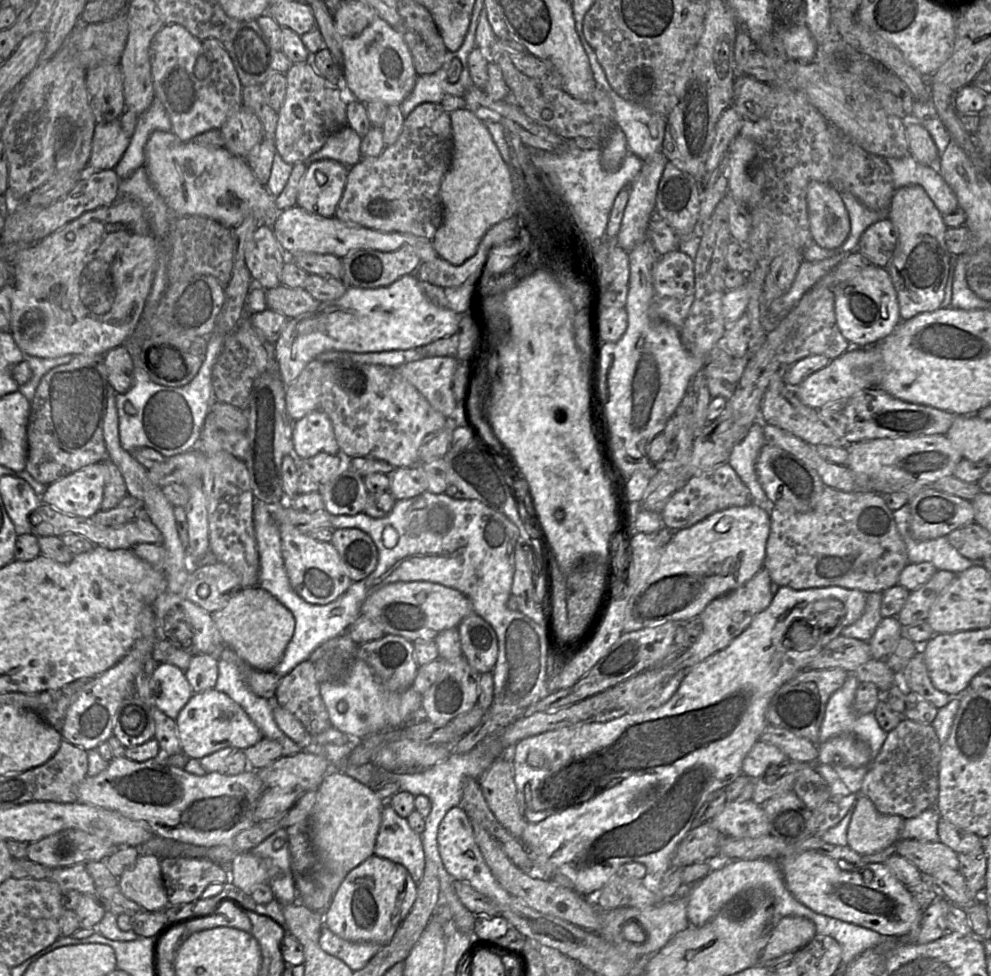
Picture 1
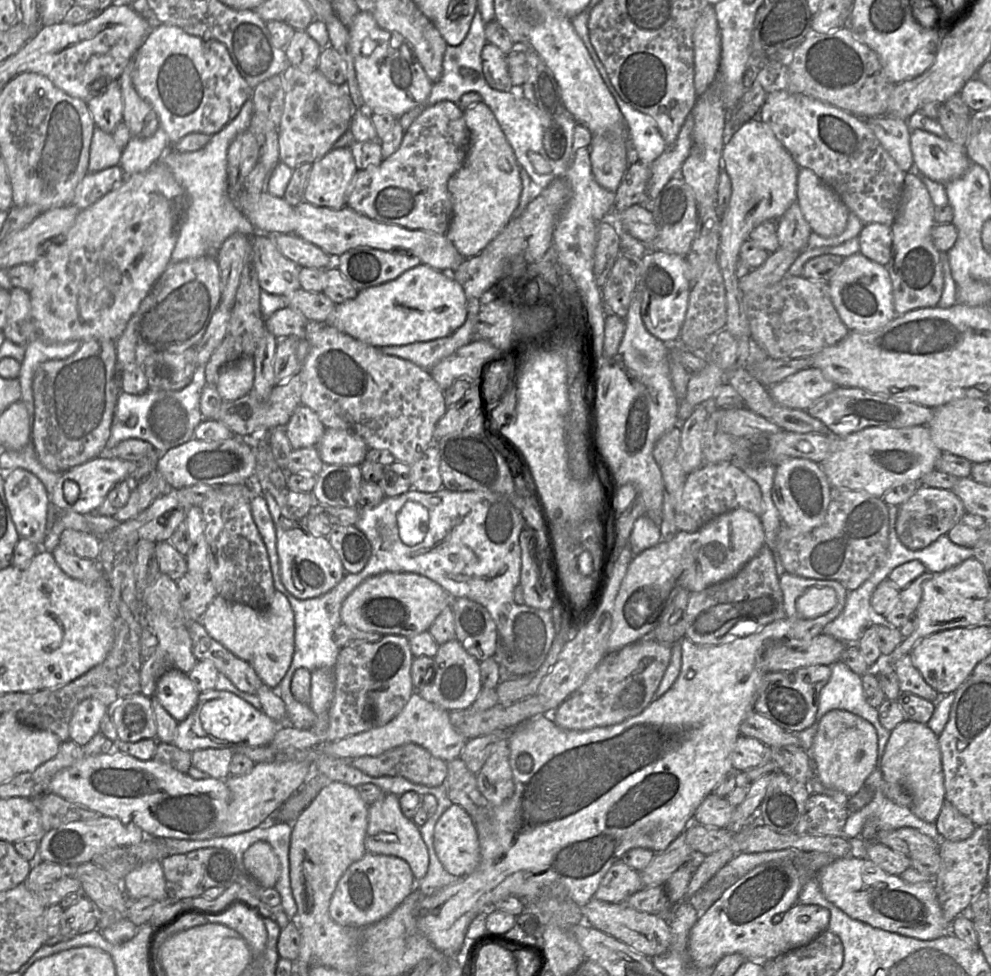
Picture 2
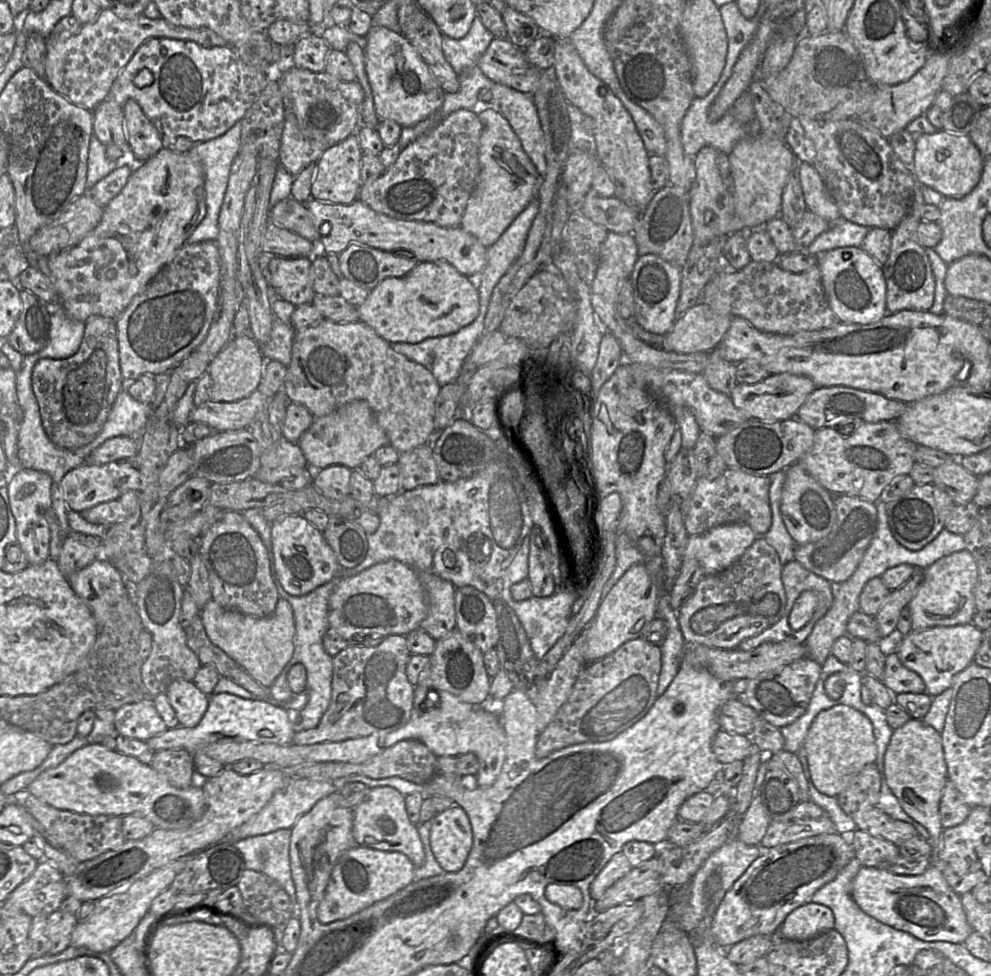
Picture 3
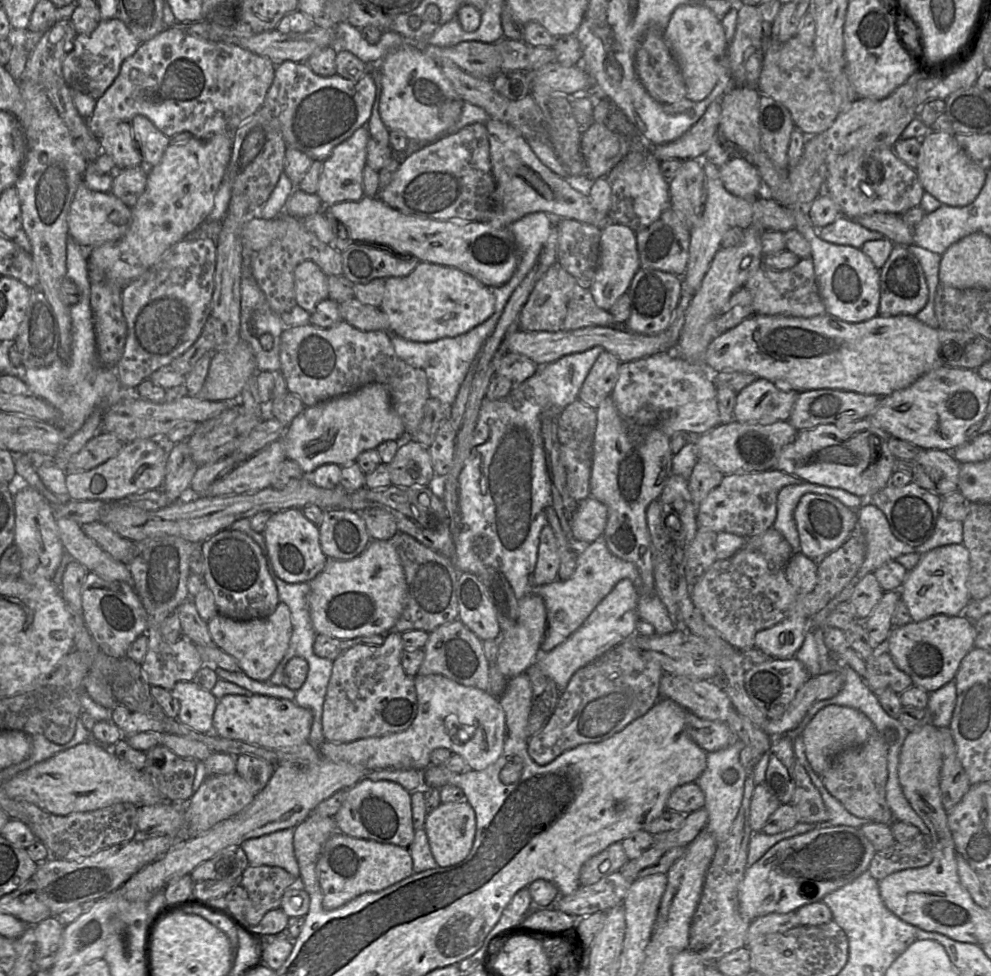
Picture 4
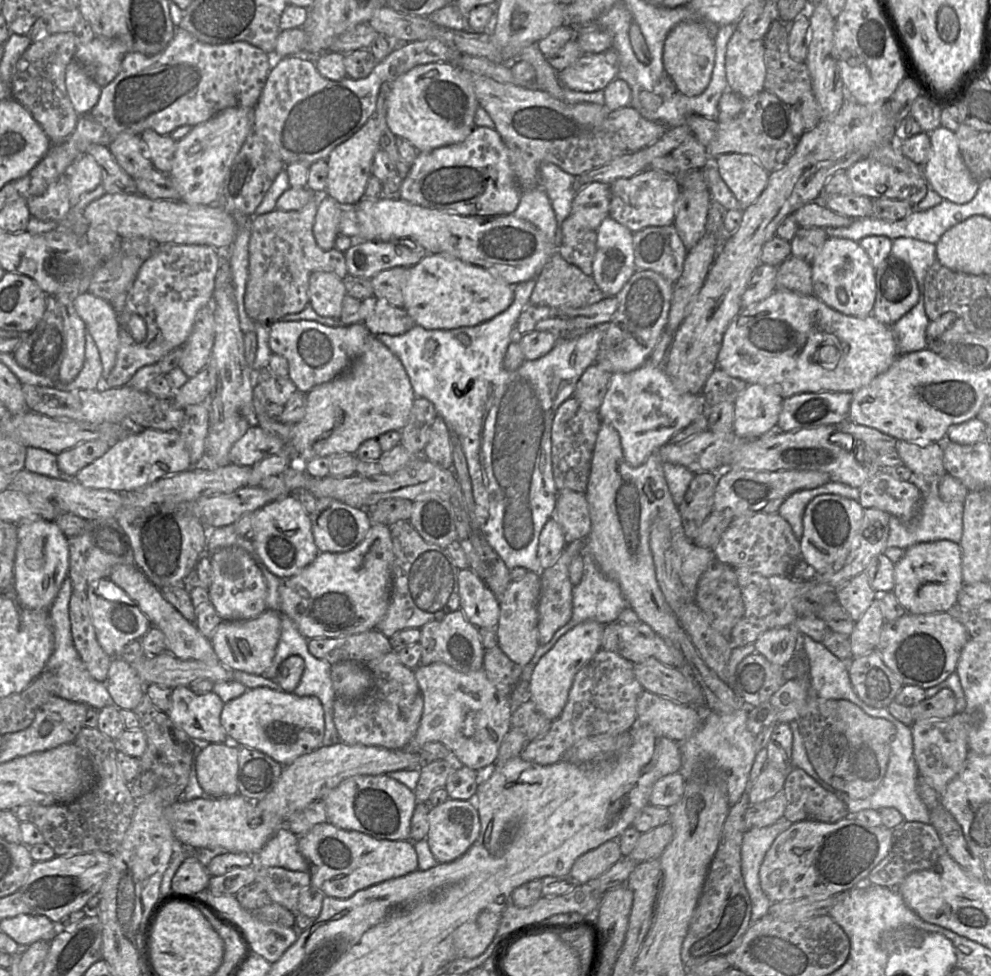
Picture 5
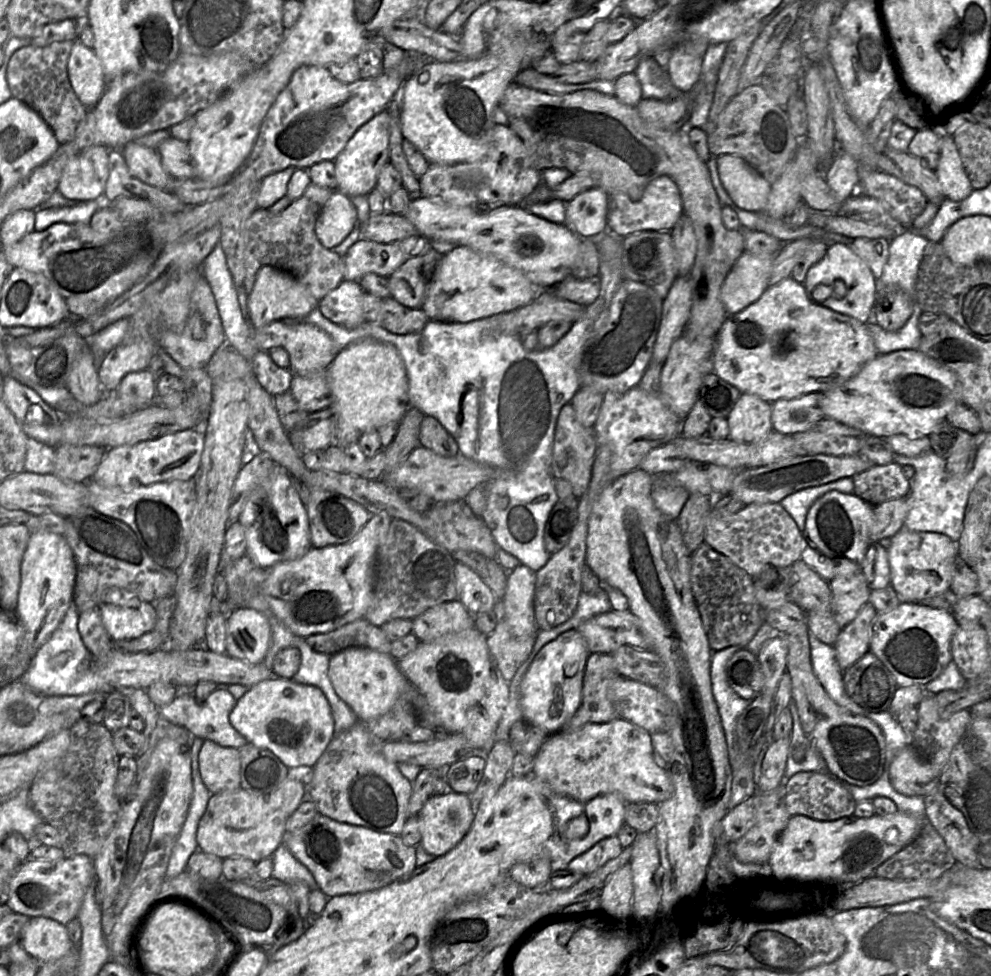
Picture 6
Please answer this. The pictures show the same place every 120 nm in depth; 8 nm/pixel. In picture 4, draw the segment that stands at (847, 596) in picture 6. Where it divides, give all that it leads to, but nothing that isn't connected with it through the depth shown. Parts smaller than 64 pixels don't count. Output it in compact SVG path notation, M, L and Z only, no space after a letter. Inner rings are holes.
M873 573L867 574L855 585L849 602L853 605L859 622L870 616L883 594L884 591Z

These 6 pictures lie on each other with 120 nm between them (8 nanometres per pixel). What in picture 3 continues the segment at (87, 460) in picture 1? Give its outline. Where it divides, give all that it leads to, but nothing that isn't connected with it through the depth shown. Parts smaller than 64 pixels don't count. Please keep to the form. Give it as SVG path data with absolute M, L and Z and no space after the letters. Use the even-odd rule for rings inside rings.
M100 315L85 322L78 351L65 359L43 358L32 372L42 426L52 443L77 449L90 443L101 431L116 397L124 386L120 371L116 320Z

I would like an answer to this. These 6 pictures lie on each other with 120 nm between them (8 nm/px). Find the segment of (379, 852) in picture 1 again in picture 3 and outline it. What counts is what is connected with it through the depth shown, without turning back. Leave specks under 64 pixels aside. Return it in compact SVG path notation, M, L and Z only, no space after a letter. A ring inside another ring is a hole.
M393 787L369 788L366 796L353 808L352 835L357 845L405 854L415 868L425 863L424 846L418 834L417 825L408 818L405 795Z

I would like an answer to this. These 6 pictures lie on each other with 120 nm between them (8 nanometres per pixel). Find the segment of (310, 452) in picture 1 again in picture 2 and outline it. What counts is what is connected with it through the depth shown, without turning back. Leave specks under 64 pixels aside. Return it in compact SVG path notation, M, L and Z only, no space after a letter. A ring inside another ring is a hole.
M300 405L290 417L285 430L290 446L296 450L316 447L326 427L312 409Z

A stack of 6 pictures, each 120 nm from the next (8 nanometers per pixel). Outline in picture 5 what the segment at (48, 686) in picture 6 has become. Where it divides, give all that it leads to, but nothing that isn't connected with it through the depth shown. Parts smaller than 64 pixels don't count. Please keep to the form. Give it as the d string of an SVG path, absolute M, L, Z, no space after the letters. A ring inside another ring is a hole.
M67 577L49 608L54 634L54 651L46 664L45 670L50 671L56 678L54 695L101 710L106 706L114 705L114 702L108 692L106 683L99 682L90 675L74 647L69 618L69 603L72 591L71 580Z

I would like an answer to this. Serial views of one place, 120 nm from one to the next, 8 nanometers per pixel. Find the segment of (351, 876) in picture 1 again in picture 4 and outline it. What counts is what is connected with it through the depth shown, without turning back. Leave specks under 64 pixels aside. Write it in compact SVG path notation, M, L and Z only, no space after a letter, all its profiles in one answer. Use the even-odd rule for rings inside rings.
M336 832L324 844L317 862L317 873L323 893L323 908L337 909L354 898L368 893L379 892L414 874L413 860L408 848L380 843L373 840L360 839Z

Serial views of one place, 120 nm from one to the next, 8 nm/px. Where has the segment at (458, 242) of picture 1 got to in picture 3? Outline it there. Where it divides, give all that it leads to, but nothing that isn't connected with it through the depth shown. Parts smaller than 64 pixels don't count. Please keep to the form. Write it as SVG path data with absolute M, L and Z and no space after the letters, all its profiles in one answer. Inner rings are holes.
M488 107L477 115L481 123L478 152L480 171L460 227L488 248L526 206L538 197L541 177L510 124L497 109Z

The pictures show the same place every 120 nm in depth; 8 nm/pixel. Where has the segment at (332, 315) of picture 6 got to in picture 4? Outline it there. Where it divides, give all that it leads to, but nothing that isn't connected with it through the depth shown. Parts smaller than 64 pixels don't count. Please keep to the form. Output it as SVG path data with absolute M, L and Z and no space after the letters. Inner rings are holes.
M303 261L294 271L294 286L296 304L312 314L316 306L328 299L327 275L312 261Z

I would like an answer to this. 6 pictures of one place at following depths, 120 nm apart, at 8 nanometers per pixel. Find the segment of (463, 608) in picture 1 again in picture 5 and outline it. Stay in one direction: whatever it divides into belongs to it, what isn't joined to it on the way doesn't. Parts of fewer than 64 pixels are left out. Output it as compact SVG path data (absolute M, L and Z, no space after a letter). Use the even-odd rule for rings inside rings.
M380 523L373 524L365 538L353 549L345 552L320 552L299 573L281 579L280 609L307 639L339 638L375 629L388 608L393 560L390 527Z

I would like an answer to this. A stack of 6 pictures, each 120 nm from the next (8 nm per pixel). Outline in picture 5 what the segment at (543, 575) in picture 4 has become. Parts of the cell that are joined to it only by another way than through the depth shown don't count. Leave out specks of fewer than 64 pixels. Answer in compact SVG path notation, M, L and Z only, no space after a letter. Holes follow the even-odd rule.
M554 517L545 523L538 541L537 556L544 570L553 565L566 546L566 540L561 525Z

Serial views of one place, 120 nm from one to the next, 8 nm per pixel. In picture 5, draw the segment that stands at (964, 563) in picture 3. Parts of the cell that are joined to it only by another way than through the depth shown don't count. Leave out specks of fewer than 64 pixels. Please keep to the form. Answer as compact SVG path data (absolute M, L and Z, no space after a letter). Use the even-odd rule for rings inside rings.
M938 540L910 546L905 550L904 557L895 564L894 581L893 592L907 613L947 612L957 604L957 596L963 586L960 544Z

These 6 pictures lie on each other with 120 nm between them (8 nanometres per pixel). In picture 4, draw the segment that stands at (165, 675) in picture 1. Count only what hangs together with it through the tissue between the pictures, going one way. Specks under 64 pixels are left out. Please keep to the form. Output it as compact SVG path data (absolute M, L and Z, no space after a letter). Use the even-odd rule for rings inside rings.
M193 681L179 682L171 690L180 705L177 720L202 734L213 733L213 714L218 700Z

